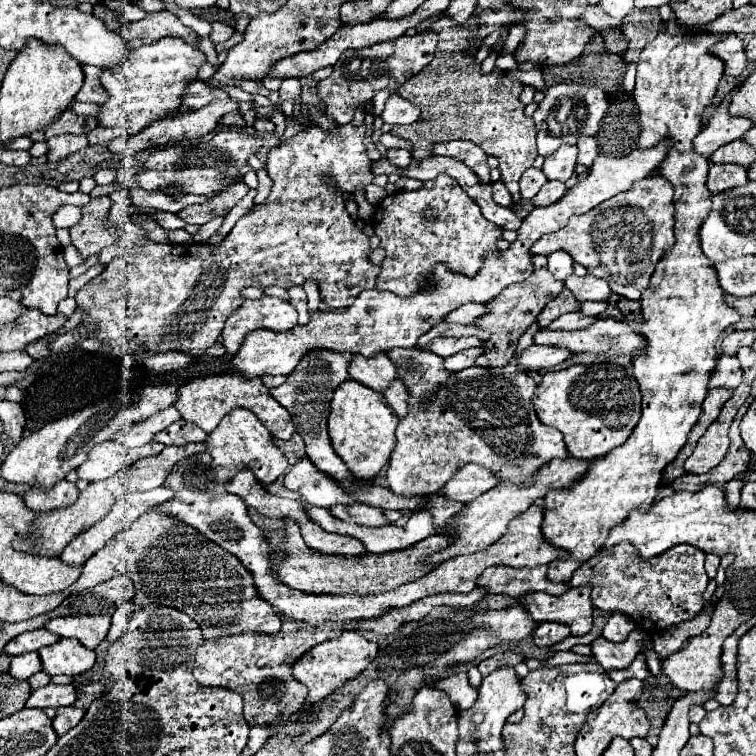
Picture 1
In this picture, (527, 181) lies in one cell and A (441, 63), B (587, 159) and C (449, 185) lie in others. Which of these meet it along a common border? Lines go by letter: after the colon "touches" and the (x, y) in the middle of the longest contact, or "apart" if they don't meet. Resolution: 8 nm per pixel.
A: touches (520, 178)
B: apart
C: apart

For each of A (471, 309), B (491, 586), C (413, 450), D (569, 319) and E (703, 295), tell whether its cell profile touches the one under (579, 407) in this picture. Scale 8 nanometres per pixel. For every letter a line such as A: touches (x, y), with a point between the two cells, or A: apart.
A: apart
B: apart
C: touches (547, 425)
D: apart
E: touches (638, 420)

